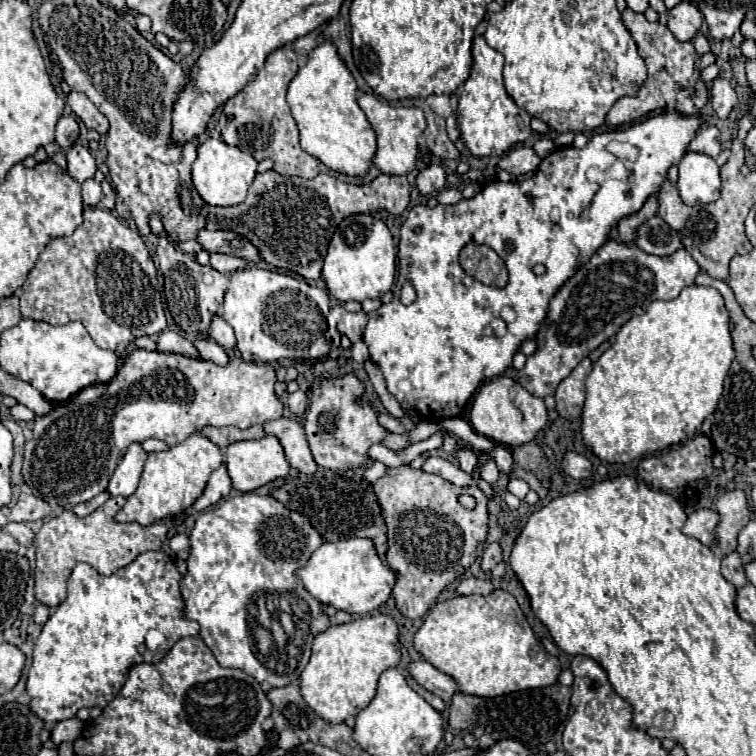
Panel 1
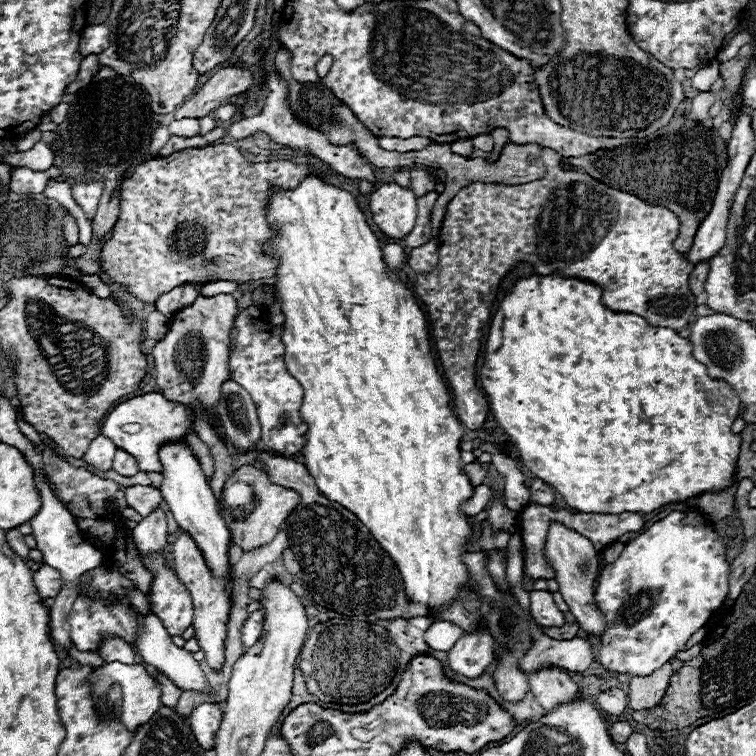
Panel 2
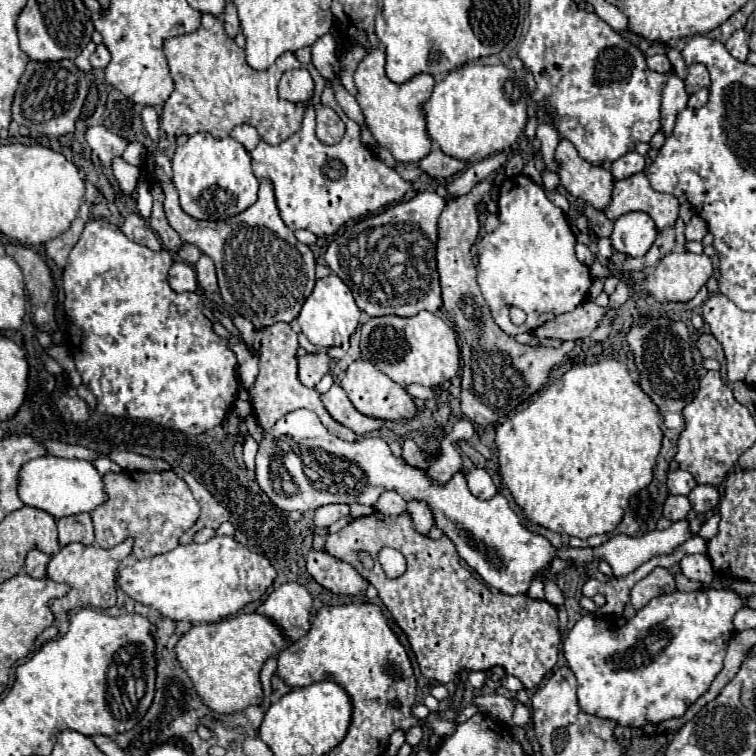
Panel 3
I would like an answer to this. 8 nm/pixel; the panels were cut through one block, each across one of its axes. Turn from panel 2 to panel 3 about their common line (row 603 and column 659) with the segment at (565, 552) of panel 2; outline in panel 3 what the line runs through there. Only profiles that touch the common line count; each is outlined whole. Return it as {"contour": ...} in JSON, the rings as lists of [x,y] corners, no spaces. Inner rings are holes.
{"contour":[[[654,568],[646,578],[642,578],[640,582],[634,584],[632,594],[630,594],[630,602],[636,610],[640,610],[642,606],[646,606],[646,602],[650,602],[650,598],[660,596],[660,594],[670,594],[676,590],[676,580],[674,580],[674,572],[670,568]]]}

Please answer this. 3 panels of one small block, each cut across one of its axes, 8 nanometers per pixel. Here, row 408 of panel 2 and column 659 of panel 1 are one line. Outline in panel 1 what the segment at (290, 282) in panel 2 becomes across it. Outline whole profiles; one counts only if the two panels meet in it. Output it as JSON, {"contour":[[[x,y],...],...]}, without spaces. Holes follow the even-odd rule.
{"contour":[[[694,284],[694,286],[684,288],[680,292],[680,296],[670,300],[670,302],[664,302],[664,300],[652,302],[642,316],[632,316],[620,328],[620,332],[616,334],[614,344],[598,358],[598,362],[594,362],[594,368],[592,368],[590,376],[586,378],[586,390],[588,392],[586,392],[586,408],[582,410],[582,442],[584,442],[584,446],[594,456],[598,456],[600,460],[606,460],[610,464],[628,464],[628,462],[632,462],[636,458],[644,458],[646,454],[654,454],[654,452],[660,452],[660,450],[682,444],[686,440],[694,438],[696,430],[700,428],[704,418],[710,416],[716,410],[716,406],[718,406],[718,400],[722,396],[722,384],[724,384],[724,378],[726,378],[726,374],[730,370],[732,360],[734,360],[734,348],[732,348],[732,342],[730,342],[728,312],[726,312],[726,306],[724,306],[722,296],[718,294],[718,290]]]}

